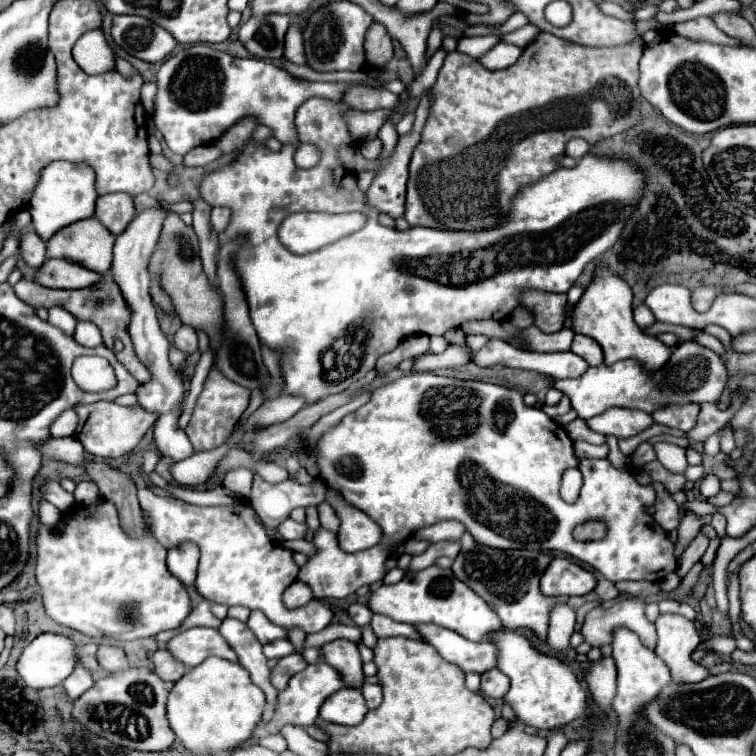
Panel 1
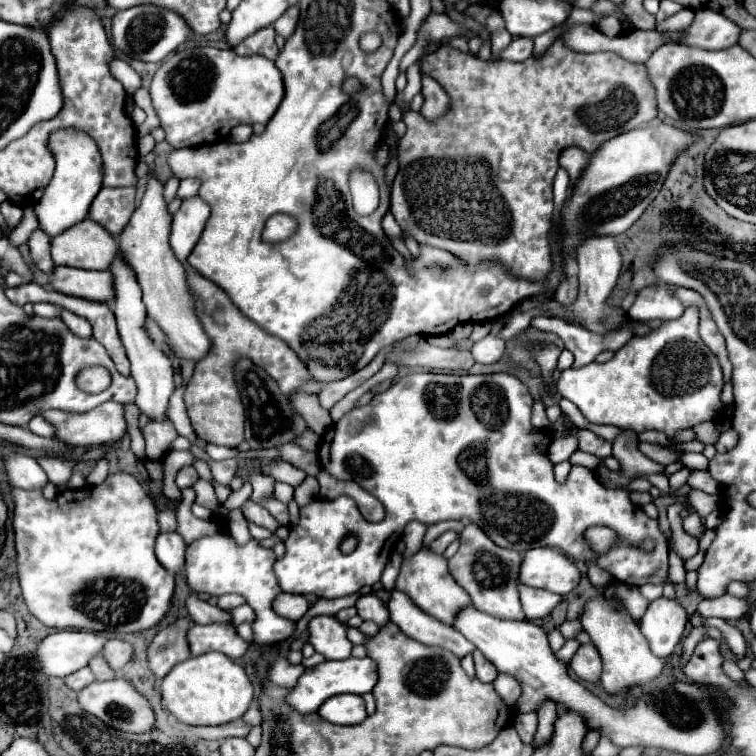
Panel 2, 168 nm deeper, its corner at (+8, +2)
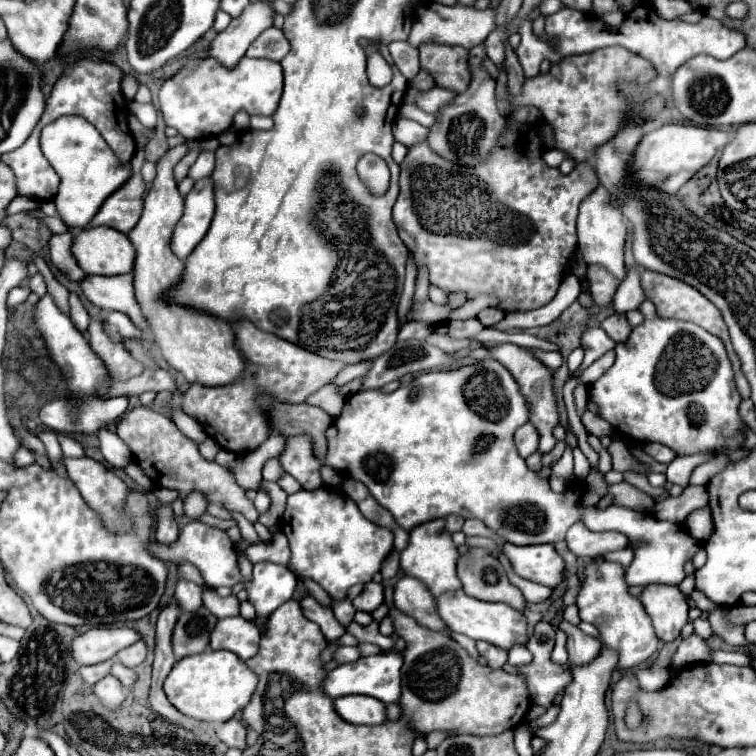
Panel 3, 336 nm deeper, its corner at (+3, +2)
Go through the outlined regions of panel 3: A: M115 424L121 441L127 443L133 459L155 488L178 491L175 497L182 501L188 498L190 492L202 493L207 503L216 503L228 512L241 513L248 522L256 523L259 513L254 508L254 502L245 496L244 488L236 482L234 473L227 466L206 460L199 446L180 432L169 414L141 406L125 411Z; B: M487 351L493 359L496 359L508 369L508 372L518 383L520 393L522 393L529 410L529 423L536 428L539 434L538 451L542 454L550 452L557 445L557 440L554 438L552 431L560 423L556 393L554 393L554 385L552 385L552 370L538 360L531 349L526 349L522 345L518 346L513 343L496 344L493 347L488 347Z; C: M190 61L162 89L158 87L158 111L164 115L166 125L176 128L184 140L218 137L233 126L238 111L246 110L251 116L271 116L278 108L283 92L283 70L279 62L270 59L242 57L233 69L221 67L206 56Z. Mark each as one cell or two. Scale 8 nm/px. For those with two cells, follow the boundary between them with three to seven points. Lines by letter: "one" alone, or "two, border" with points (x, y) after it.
A: one
B: one
C: one

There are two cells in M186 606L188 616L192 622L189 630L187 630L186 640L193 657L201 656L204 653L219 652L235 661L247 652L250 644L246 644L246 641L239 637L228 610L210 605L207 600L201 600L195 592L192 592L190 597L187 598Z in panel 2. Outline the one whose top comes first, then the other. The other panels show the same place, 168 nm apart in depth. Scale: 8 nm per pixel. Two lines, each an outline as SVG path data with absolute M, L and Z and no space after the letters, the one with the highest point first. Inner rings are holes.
M192 592L186 601L187 612L191 622L201 625L212 623L232 624L232 617L227 610L210 605L207 600L201 600L199 595Z
M192 622L186 633L186 640L193 657L219 652L235 661L250 647L250 644L246 644L246 641L239 637L234 624L201 625Z

